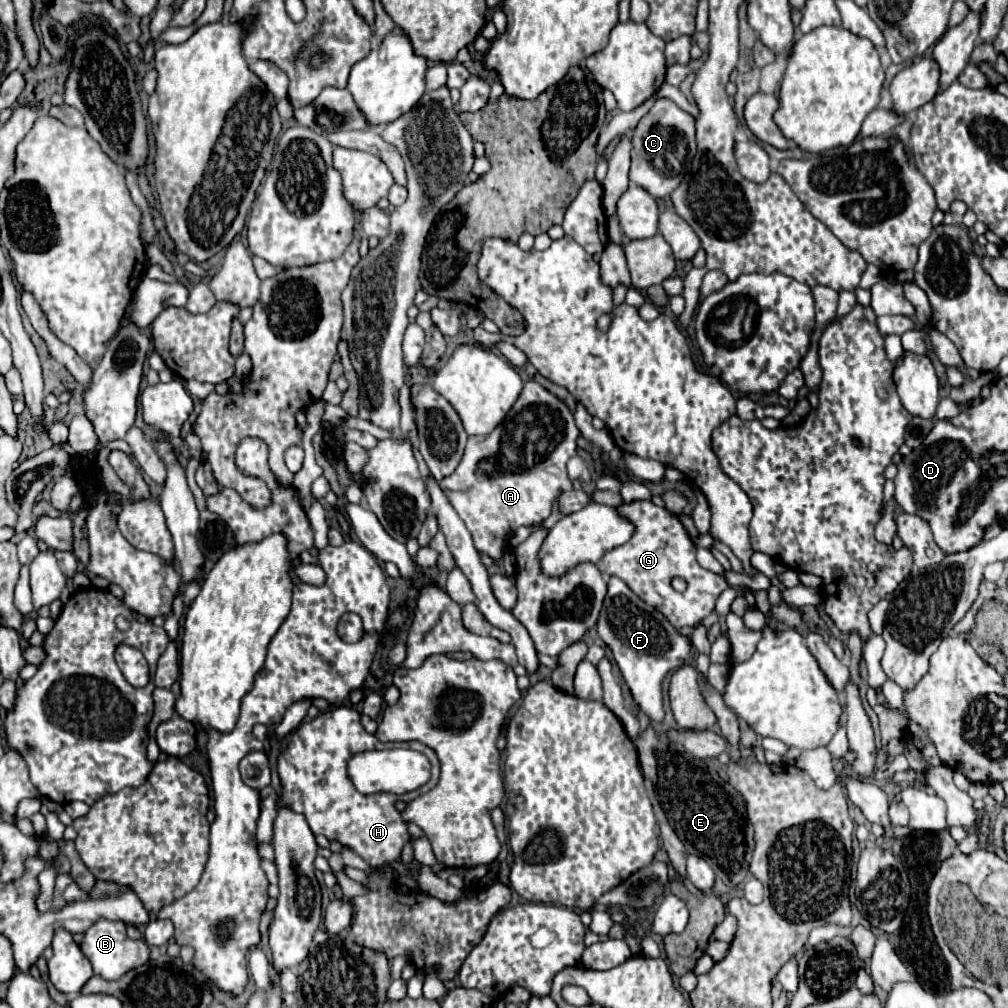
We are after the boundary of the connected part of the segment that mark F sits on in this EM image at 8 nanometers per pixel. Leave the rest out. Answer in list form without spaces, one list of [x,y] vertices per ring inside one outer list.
[[[616,576],[608,580],[608,594],[604,598],[604,608],[598,618],[598,636],[610,646],[636,704],[646,712],[652,722],[662,722],[662,680],[670,670],[680,668],[688,658],[688,638],[680,636],[678,630],[656,608],[642,602]]]

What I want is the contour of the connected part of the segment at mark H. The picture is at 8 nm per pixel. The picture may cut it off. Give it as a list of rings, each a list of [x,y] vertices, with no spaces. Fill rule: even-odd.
[[[336,706],[320,712],[314,720],[302,722],[290,736],[286,750],[278,756],[278,774],[282,780],[280,802],[306,816],[314,834],[324,834],[328,840],[338,840],[342,846],[358,852],[372,868],[382,868],[392,862],[400,862],[402,848],[410,840],[408,826],[396,810],[396,802],[410,802],[416,796],[432,790],[440,778],[440,764],[436,754],[420,742],[380,742],[368,734],[360,724],[360,714],[350,706]],[[382,748],[410,748],[422,752],[432,764],[430,780],[418,790],[394,796],[394,794],[360,794],[346,776],[346,762],[352,754],[364,750]]]

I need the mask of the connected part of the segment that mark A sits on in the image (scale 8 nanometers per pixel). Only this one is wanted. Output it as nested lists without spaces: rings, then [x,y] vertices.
[[[534,380],[524,384],[520,398],[490,436],[468,438],[460,466],[440,482],[440,488],[464,520],[480,554],[500,560],[510,530],[540,524],[550,516],[556,496],[573,488],[566,465],[576,456],[578,438],[572,410]]]

